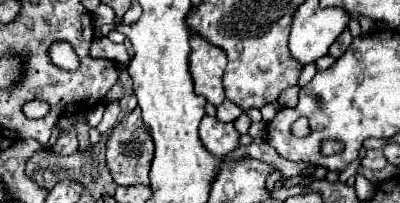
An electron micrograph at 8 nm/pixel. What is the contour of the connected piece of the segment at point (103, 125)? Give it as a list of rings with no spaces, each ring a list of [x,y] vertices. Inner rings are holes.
[[[119,101],[106,105],[102,120],[96,129],[103,134],[109,129],[113,128],[119,118],[120,111],[121,109],[119,107]]]

